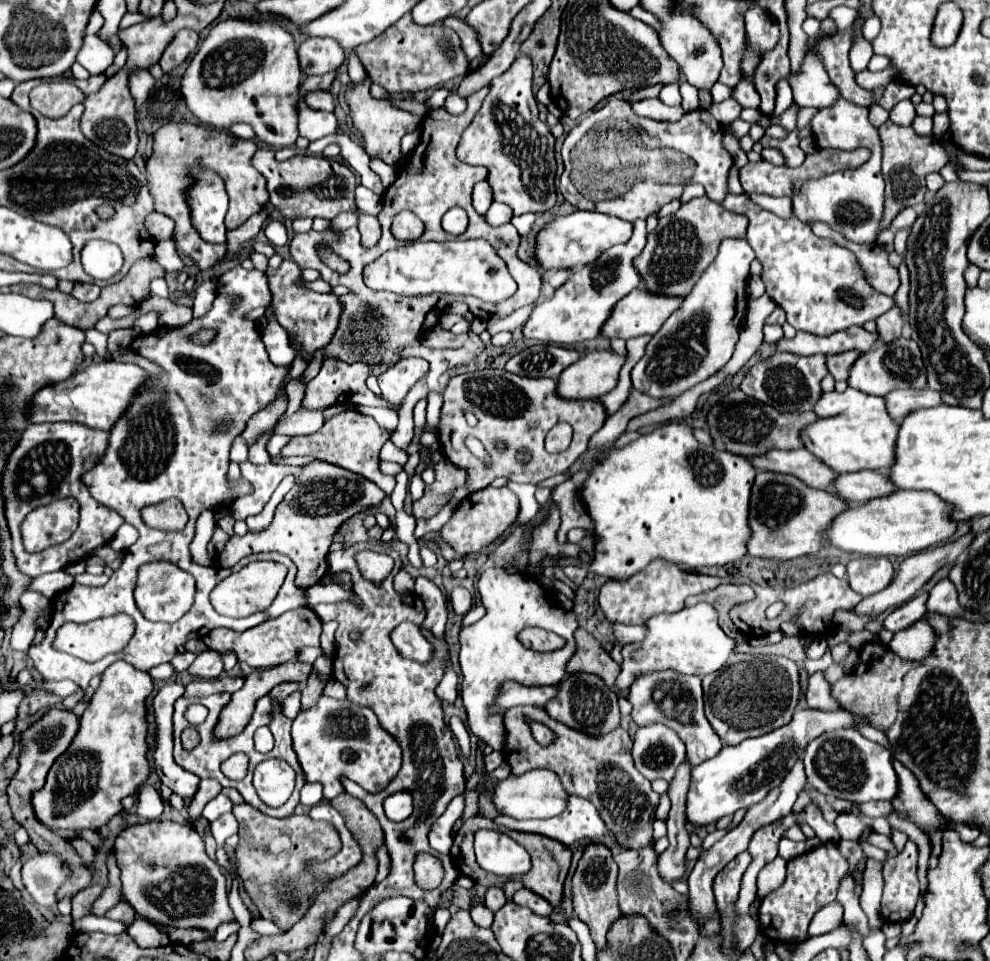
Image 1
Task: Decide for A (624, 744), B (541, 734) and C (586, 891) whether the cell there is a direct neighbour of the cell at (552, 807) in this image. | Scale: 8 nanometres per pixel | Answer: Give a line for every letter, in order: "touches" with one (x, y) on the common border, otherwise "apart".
A: touches (547, 769)
B: apart
C: apart

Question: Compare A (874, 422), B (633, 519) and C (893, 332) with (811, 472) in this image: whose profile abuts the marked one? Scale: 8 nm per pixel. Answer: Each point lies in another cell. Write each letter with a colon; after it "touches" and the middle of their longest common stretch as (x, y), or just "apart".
A: touches (821, 460)
B: touches (753, 465)
C: apart

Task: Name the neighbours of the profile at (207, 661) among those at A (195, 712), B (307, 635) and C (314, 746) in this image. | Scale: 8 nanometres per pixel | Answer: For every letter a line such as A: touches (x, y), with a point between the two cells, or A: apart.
A: apart
B: touches (216, 650)
C: apart

